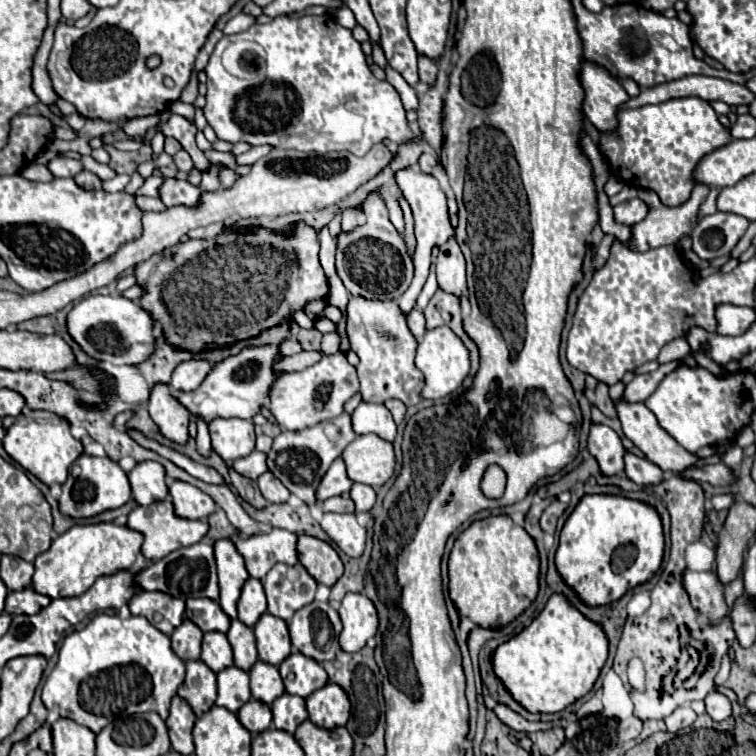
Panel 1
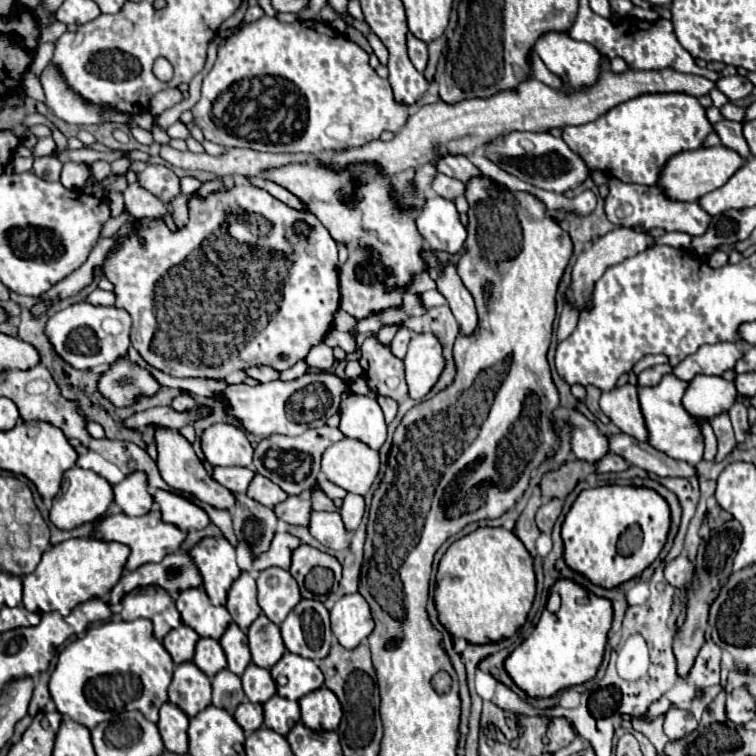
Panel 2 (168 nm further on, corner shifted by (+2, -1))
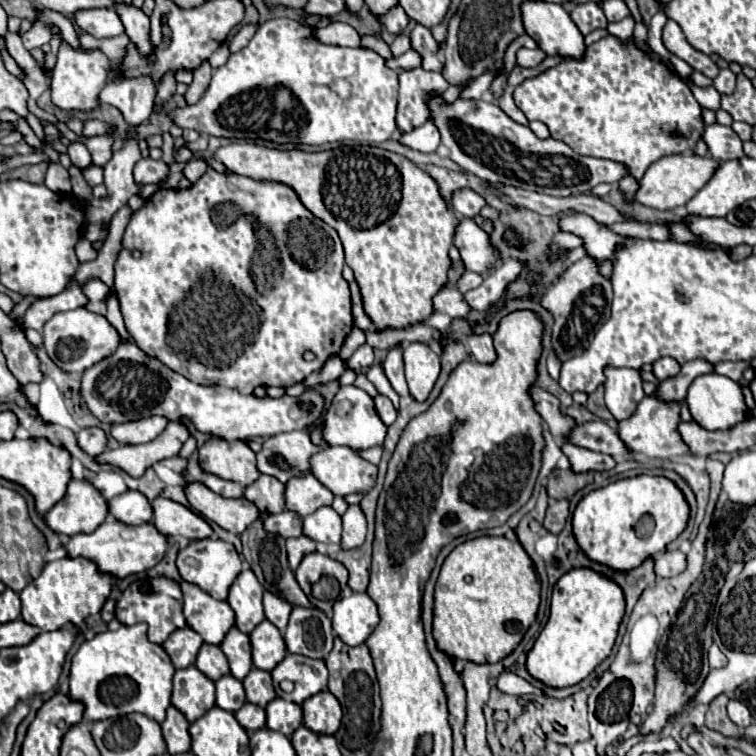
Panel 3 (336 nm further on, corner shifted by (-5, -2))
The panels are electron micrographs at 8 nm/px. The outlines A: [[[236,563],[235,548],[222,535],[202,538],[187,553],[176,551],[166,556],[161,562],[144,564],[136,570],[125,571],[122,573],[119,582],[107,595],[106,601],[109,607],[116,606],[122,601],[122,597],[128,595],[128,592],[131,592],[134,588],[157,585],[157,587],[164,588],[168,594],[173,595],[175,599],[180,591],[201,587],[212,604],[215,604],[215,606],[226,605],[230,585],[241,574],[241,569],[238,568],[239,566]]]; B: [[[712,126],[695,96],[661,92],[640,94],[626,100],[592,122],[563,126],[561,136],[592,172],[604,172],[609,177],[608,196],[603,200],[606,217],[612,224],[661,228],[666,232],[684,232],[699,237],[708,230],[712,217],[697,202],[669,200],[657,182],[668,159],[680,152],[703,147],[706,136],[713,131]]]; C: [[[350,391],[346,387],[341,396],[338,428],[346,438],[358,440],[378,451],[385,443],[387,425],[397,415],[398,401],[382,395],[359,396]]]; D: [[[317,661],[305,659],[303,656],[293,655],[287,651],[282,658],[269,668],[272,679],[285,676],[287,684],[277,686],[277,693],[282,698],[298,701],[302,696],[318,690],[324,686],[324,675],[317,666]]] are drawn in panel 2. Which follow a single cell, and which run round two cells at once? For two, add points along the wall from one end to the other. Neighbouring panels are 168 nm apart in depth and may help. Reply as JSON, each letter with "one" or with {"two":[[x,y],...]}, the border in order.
{"A":{"two":[[187,553],[199,571],[202,581],[201,586]]},"B":{"two":[[609,177],[613,176],[626,182],[656,185]]},"C":{"two":[[376,396],[376,401],[383,414],[383,420],[387,424]]},"D":"one"}

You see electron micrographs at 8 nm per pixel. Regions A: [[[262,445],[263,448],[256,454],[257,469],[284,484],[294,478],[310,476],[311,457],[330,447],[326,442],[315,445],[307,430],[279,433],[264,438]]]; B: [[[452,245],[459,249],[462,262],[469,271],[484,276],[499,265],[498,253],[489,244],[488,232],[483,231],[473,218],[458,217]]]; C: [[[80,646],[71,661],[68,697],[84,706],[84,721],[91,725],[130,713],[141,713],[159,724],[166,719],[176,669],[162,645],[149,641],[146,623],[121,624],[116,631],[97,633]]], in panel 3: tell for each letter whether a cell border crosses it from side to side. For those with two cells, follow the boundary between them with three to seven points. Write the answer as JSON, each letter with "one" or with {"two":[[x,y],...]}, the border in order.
{"A":"one","B":"one","C":"one"}

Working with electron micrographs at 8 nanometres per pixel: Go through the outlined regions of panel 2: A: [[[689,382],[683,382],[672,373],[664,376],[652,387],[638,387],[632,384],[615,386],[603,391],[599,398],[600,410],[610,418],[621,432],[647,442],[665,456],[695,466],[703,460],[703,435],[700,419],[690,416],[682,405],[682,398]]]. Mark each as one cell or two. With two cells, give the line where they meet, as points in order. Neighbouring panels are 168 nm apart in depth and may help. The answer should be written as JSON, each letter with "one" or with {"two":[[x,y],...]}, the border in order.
{"A":{"two":[[638,387],[639,409],[647,431],[647,440]]}}

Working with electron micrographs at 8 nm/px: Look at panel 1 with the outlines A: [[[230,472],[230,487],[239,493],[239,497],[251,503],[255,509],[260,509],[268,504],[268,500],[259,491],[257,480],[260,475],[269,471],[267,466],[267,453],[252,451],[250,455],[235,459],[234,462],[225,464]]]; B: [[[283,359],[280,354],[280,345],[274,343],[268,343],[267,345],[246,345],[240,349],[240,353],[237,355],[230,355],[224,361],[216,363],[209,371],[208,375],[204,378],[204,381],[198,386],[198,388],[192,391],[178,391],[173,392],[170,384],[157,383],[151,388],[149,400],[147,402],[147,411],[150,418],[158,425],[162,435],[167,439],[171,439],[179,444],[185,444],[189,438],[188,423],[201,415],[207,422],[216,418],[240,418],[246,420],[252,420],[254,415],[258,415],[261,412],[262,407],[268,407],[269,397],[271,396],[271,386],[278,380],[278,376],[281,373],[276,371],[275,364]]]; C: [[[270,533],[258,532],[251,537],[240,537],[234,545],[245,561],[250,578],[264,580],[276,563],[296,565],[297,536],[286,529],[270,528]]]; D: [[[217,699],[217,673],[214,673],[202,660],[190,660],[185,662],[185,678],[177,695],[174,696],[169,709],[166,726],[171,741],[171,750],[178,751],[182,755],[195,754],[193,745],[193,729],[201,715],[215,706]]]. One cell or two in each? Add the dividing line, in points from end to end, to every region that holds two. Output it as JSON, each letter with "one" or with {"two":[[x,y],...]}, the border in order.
{"A":{"two":[[231,462],[230,464],[239,473],[247,478],[256,480]]},"B":{"two":[[174,393],[175,398],[192,418]]},"C":"one","D":{"two":[[177,694],[189,705],[197,717]]}}

